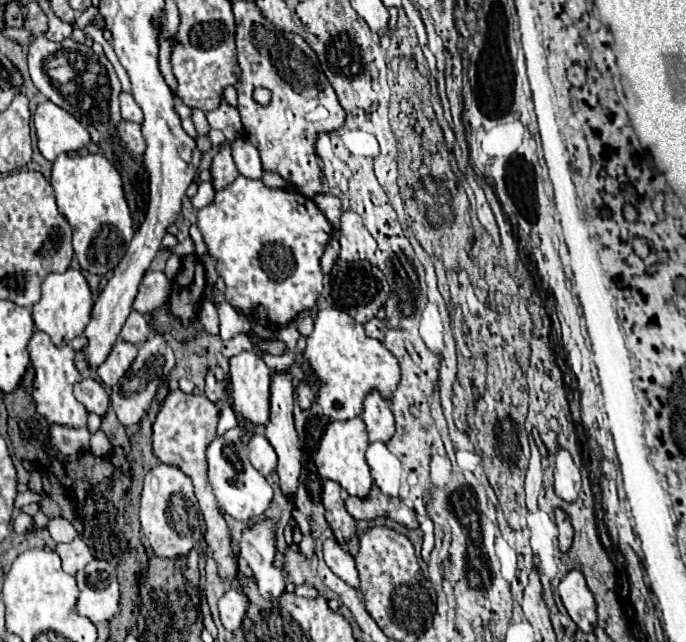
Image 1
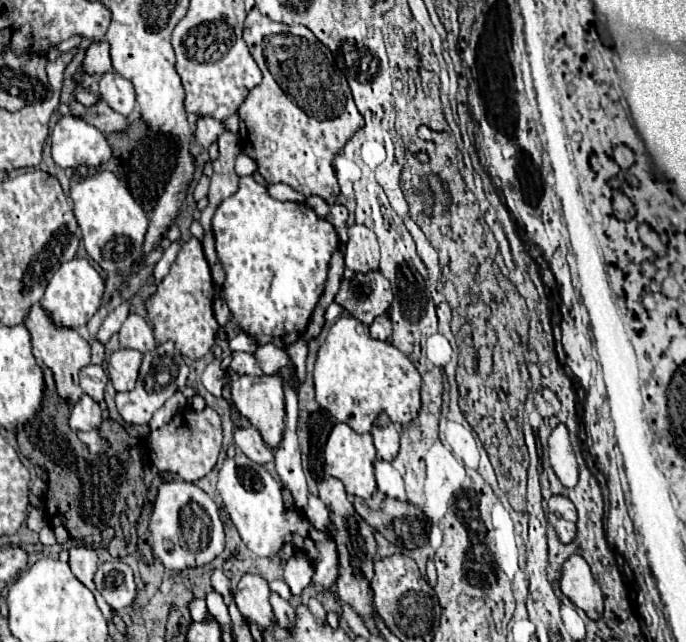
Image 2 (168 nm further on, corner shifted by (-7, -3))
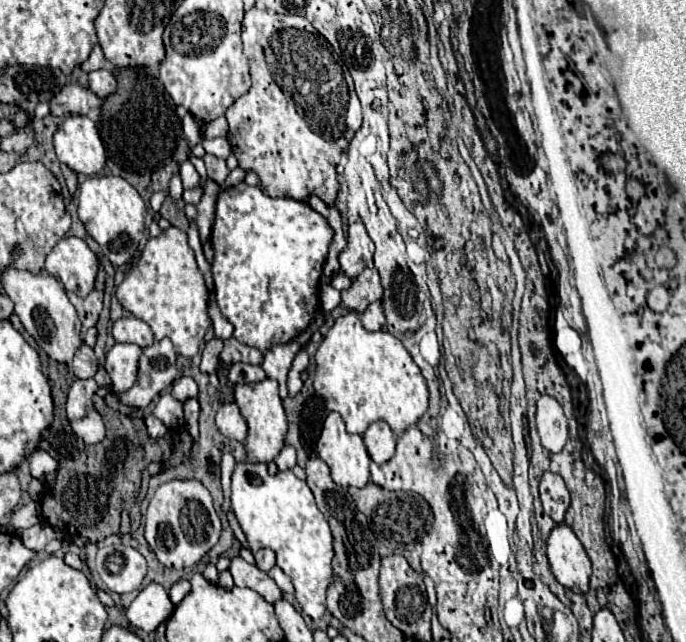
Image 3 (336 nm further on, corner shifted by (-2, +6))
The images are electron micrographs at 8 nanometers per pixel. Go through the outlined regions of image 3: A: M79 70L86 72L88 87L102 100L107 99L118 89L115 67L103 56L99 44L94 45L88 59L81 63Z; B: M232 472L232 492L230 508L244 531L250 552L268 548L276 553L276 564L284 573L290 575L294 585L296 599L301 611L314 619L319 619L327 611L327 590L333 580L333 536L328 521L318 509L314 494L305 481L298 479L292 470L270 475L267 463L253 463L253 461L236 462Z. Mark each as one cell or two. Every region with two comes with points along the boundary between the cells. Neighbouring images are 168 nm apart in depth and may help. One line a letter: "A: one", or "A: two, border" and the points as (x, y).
A: two, border (113, 71), (106, 68), (97, 68), (86, 73)
B: one

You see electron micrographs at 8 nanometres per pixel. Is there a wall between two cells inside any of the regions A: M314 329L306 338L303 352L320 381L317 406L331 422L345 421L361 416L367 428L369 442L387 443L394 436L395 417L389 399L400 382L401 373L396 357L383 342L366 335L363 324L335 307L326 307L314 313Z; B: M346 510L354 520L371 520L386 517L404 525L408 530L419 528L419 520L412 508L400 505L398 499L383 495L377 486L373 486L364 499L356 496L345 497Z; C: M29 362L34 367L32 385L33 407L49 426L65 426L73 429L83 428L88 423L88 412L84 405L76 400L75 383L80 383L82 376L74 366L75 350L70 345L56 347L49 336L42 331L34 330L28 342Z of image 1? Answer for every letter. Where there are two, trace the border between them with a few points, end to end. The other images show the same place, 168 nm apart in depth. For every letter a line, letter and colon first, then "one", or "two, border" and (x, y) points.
A: two, border (388, 400), (375, 388), (370, 390), (363, 398), (361, 415)
B: one
C: one

